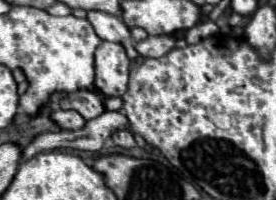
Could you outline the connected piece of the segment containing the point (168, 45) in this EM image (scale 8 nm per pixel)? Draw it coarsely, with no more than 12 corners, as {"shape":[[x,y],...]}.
{"shape":[[173,36],[135,42],[145,58],[161,58],[175,48]]}

